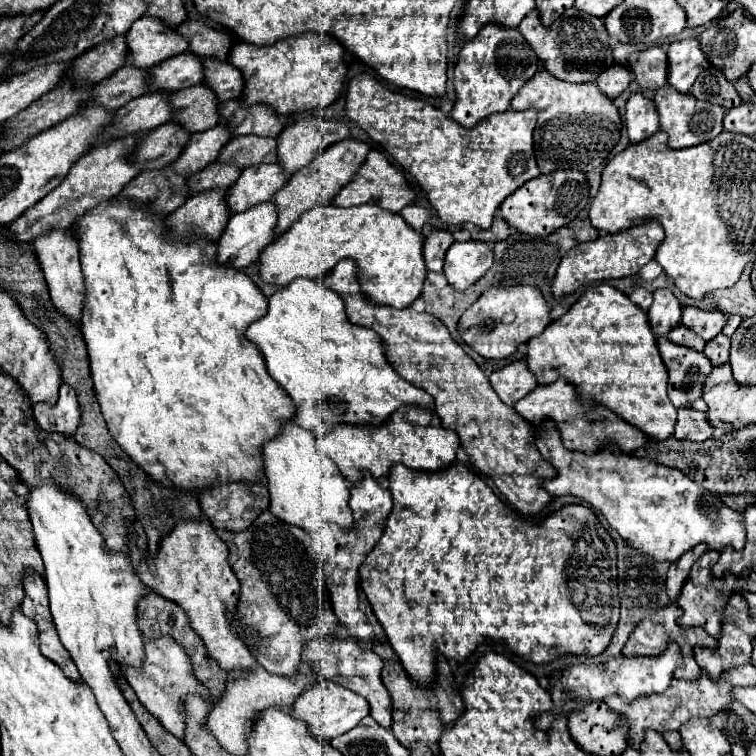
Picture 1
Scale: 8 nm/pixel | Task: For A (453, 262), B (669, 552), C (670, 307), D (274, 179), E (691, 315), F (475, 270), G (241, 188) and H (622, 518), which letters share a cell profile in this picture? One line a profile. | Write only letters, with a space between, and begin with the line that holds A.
A F
B H
C
D G
E

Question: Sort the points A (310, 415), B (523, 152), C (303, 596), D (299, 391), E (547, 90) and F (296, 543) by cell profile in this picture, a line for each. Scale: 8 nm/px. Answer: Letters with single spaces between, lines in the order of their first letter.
A D
B
C F
E

